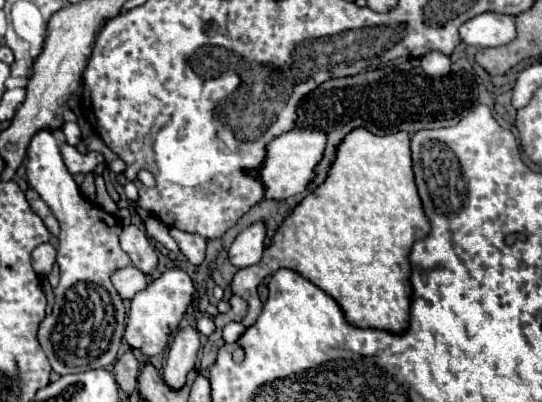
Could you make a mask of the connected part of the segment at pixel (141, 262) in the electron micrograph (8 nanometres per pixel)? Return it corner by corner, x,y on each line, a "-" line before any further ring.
134,224
122,226
120,246
130,256
132,266
140,268
144,274
150,274
158,266
158,256
154,252
154,248
150,246
146,234
140,228
136,228

